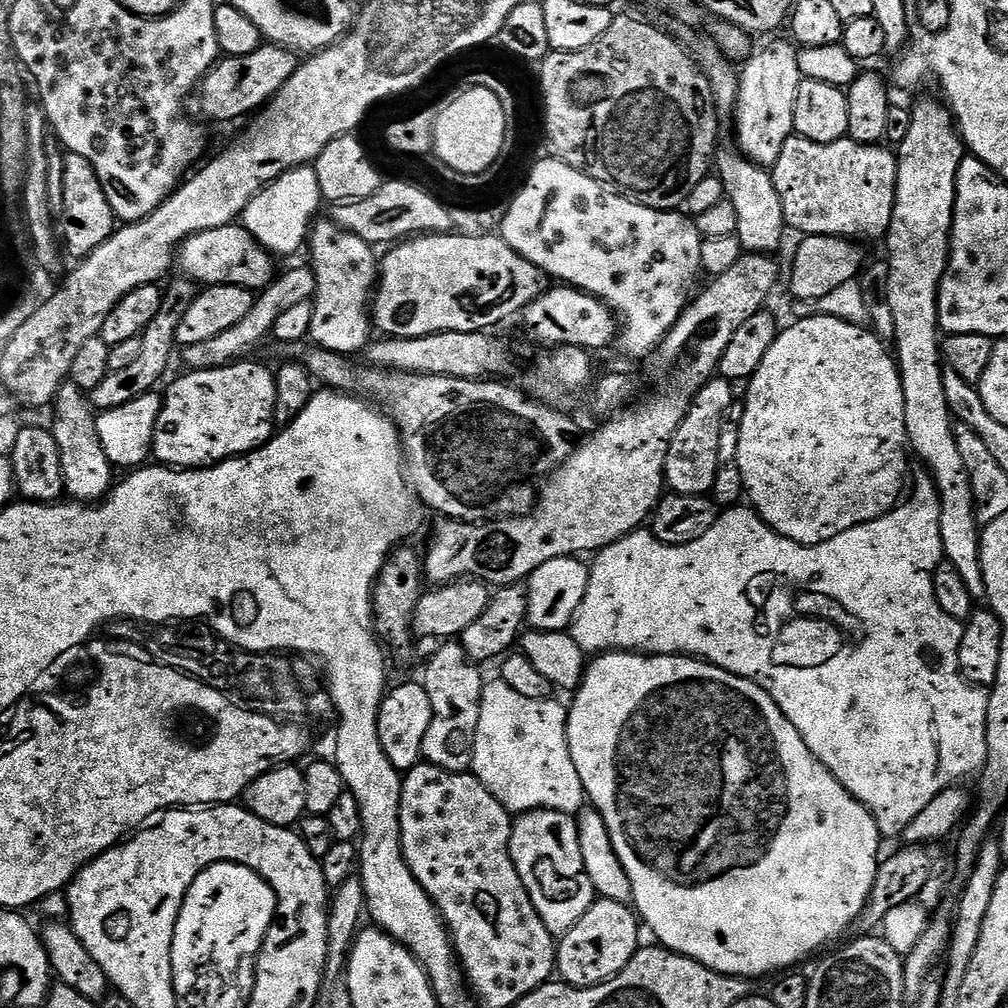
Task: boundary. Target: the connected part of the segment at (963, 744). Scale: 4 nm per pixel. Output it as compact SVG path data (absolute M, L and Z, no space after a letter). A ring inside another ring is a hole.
M920 470L920 473L916 476L916 481L913 484L911 481L910 491L907 495L901 499L900 503L892 511L887 512L882 518L871 520L862 526L854 526L854 530L846 530L821 544L799 544L793 540L787 540L785 536L779 536L758 515L755 508L751 506L728 506L717 515L714 526L710 526L710 530L706 530L706 534L702 534L702 538L698 538L698 542L690 542L682 546L670 546L669 544L663 544L651 530L637 530L628 536L624 536L618 542L614 542L609 548L603 549L593 560L596 561L591 561L590 564L588 585L586 586L586 594L582 598L582 606L578 606L570 629L570 635L574 638L574 642L578 642L578 646L584 653L603 654L609 650L615 650L617 652L634 652L650 656L695 656L699 659L707 660L709 664L718 666L730 674L741 676L750 682L754 682L759 688L766 690L766 694L770 694L770 698L774 698L774 702L782 710L782 714L786 714L786 718L792 723L794 730L798 730L798 734L802 734L802 738L806 742L806 746L814 754L814 758L818 758L818 762L822 762L822 766L826 766L826 770L830 770L830 774L834 774L834 778L838 778L838 782L842 782L842 786L859 804L864 804L866 810L870 810L870 814L876 820L876 825L885 837L899 837L906 830L906 826L910 826L910 822L914 822L914 818L918 818L918 814L922 814L922 810L926 810L926 806L930 806L930 802L934 802L934 798L938 794L942 794L942 790L959 785L964 782L967 776L974 775L973 777L975 777L987 762L986 714L988 713L989 689L968 683L960 673L958 650L962 642L964 624L961 621L950 618L950 614L946 614L946 610L942 610L942 606L938 606L938 598L934 598L934 570L944 560L944 547L942 546L942 530L940 529L940 495L936 489L936 481L932 479L927 471Z

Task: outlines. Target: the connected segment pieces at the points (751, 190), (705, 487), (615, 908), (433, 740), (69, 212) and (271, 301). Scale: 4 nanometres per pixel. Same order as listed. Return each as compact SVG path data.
M738 150L717 151L714 157L714 172L724 187L724 198L738 213L735 239L740 240L743 251L748 254L776 254L784 240L786 225L782 214L782 198L774 190L772 173L767 167L755 164Z
M723 378L707 380L692 398L692 404L684 415L684 421L678 426L674 438L668 443L664 479L667 487L675 494L690 494L691 496L708 496L714 486L714 474L718 470L718 434L722 434L722 414L726 406L730 406L734 399L733 381Z
M597 899L569 932L559 937L556 949L559 979L576 988L593 988L595 984L617 976L641 947L639 927L637 913L629 905Z
M444 642L440 649L428 660L424 668L422 683L426 694L430 694L430 730L426 730L426 738L422 742L421 757L427 763L438 766L447 772L468 772L472 767L474 758L474 742L478 734L478 718L480 717L480 703L484 693L485 677L480 677L480 672L475 663L468 659L466 650L458 642Z
M68 152L64 158L64 173L62 174L62 202L64 207L64 232L62 228L62 244L67 255L83 258L90 255L106 238L110 238L118 227L118 221L110 202L106 198L106 190L102 190L102 182L90 166L86 158Z
M304 264L304 266L292 268L284 274L282 272L255 297L250 312L246 314L245 318L242 318L242 321L238 322L238 325L223 331L215 338L210 338L209 341L185 345L181 354L183 352L182 358L188 364L186 366L193 371L221 368L225 364L245 357L242 355L248 353L265 337L268 338L271 335L272 328L283 311L298 306L299 302L311 299L315 293L316 275L309 265Z

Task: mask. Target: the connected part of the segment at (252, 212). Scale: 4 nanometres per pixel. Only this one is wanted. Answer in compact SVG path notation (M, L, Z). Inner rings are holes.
M315 167L292 168L273 184L268 184L246 206L242 217L243 227L273 257L292 256L305 247L310 229L317 219L322 197Z

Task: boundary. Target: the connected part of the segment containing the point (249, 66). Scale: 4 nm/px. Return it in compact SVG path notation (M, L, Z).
M267 42L261 43L260 48L254 50L254 54L224 56L200 81L190 104L191 111L201 112L205 121L236 120L239 116L248 115L251 117L280 93L282 86L290 82L290 78L296 73L297 67L297 53Z

